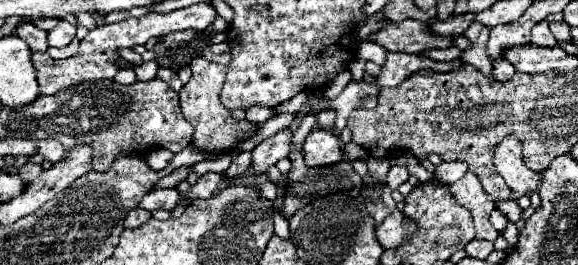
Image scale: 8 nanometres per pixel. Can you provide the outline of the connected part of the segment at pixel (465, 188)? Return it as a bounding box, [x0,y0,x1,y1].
[448,172,500,242]

